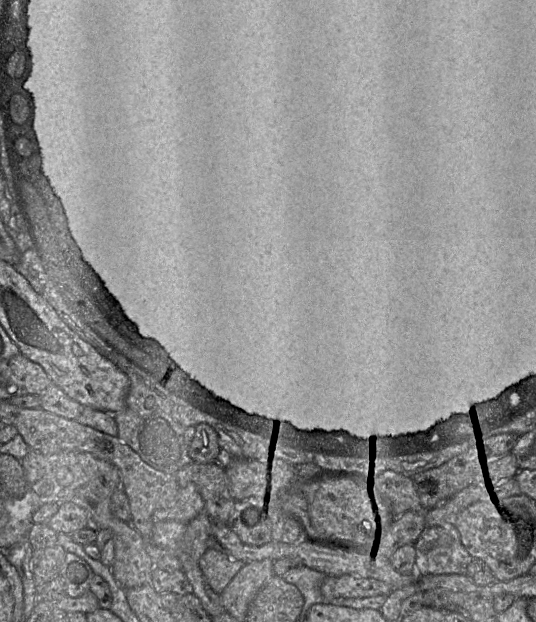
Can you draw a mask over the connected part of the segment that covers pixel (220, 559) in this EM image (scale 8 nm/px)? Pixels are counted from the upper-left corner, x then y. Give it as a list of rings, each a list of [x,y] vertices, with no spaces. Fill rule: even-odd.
[[[209,548],[199,560],[205,577],[216,591],[225,591],[246,563],[219,548]]]

